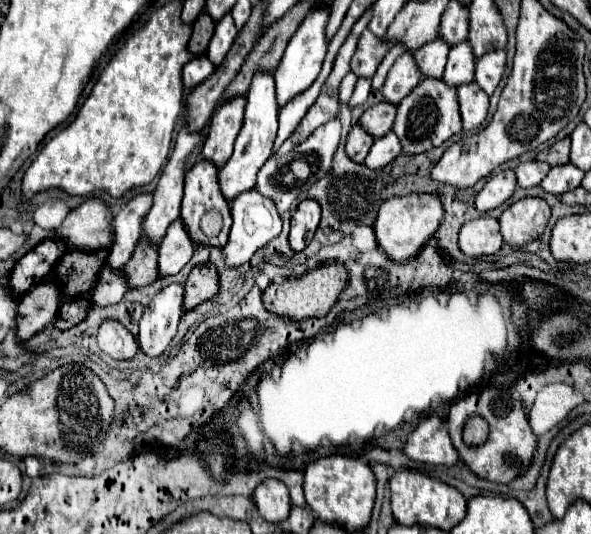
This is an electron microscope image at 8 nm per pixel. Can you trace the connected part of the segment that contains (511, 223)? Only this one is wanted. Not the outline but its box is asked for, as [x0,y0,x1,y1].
[500,198,550,246]

